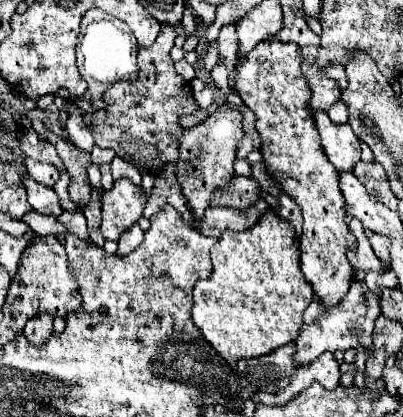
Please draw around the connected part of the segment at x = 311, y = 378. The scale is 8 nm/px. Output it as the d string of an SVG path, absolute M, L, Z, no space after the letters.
M324 352L324 356L320 356L320 360L312 362L312 366L300 368L288 388L294 392L292 396L298 396L312 382L320 382L324 388L332 390L332 388L338 386L338 380L340 380L340 370L338 368L340 368L340 364L336 362L334 354Z

